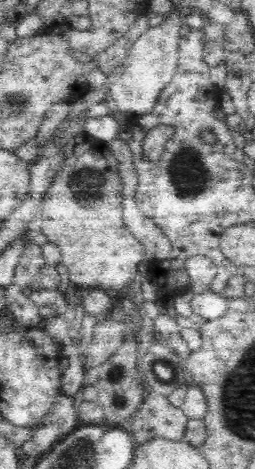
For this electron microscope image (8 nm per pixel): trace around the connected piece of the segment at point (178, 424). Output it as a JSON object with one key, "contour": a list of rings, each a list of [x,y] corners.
{"contour":[[[151,392],[125,427],[132,431],[132,437],[138,444],[155,437],[180,442],[187,433],[189,420],[181,406],[175,407],[166,396]]]}

